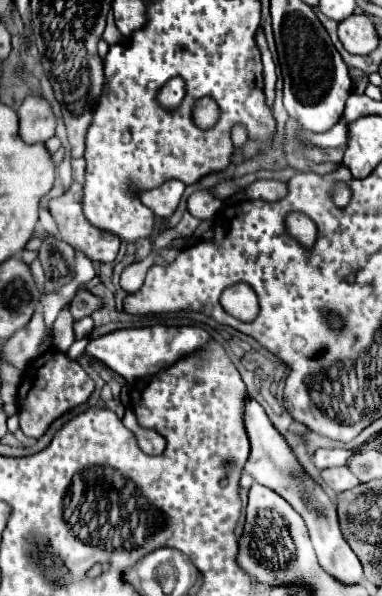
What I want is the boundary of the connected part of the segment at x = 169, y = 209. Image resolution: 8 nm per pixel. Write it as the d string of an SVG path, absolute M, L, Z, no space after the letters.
M168 179L164 181L160 187L156 189L150 189L150 191L142 191L139 198L144 205L148 205L150 209L154 209L154 213L158 217L170 217L178 203L180 203L180 197L182 197L182 191L184 191L184 183L178 181L178 179Z

